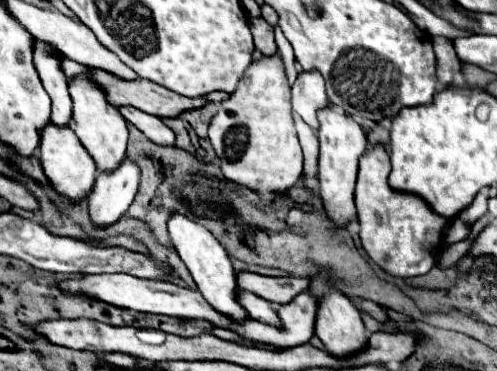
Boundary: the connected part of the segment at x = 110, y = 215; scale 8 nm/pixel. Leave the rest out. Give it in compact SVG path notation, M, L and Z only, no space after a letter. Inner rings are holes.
M123 160L123 166L115 174L99 174L89 194L89 218L97 228L115 224L131 206L139 186L139 168L131 160Z

